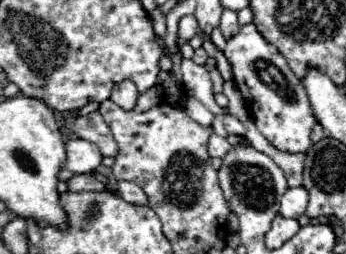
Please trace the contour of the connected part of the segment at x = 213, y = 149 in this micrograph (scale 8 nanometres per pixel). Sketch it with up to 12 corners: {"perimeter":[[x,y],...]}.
{"perimeter":[[210,135],[210,157],[222,159],[230,143],[224,137]]}

